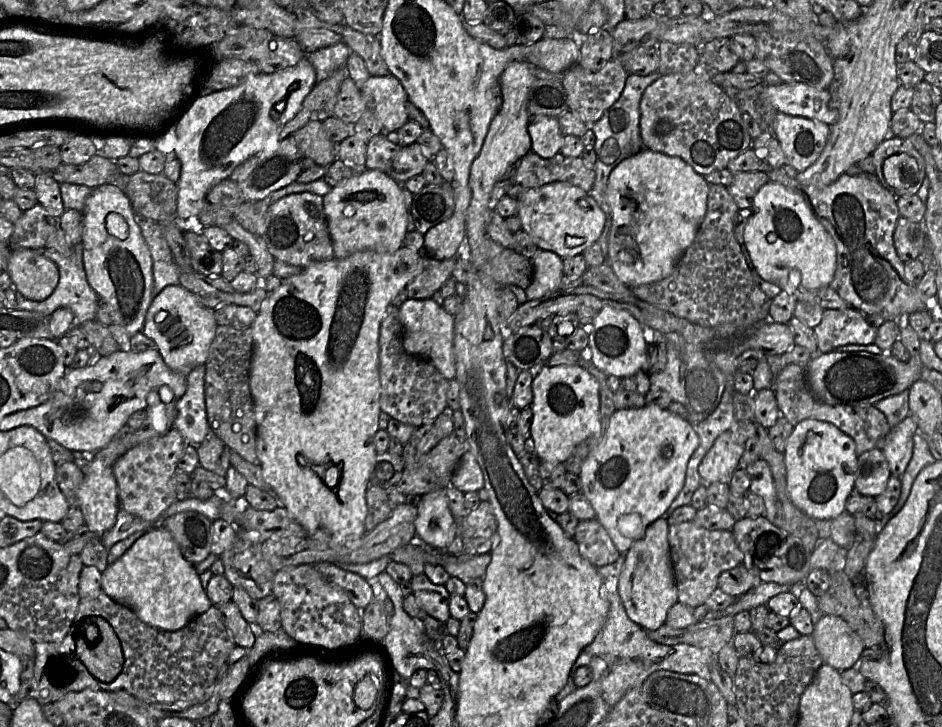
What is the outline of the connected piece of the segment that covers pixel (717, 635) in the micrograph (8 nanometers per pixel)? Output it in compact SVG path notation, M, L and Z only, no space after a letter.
M726 609L721 611L719 616L712 620L697 622L685 628L675 629L666 624L660 626L656 630L651 630L646 633L649 640L662 645L687 644L690 646L709 649L713 654L716 654L725 645L731 643L736 631L734 629L733 616L726 612Z

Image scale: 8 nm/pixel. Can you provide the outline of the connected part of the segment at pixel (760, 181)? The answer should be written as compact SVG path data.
M761 171L733 173L731 184L727 187L730 195L739 209L753 211L753 198L769 178Z

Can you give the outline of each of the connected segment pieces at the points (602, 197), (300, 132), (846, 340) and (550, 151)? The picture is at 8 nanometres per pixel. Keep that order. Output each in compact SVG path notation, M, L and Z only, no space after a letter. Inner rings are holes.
M653 72L645 76L628 75L619 99L598 121L590 125L590 129L596 137L593 147L596 153L596 163L593 168L596 176L593 187L588 193L595 199L605 215L612 216L611 209L606 200L609 175L620 162L632 155L633 150L637 151L640 148L642 143L639 128L640 100L645 89L660 76L659 72Z
M309 121L303 127L295 131L292 136L303 157L312 159L316 165L329 166L336 158L336 145L329 139L321 121Z
M852 307L847 309L825 309L821 322L813 330L818 351L822 353L834 351L838 346L847 344L874 344L877 334L877 328L866 321L866 316Z
M532 117L528 125L531 151L542 158L551 158L560 153L564 134L555 117Z

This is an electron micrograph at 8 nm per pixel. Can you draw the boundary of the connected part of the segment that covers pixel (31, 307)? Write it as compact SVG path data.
M81 242L72 247L72 254L69 257L64 257L56 251L46 248L43 249L42 254L56 264L59 271L59 282L52 294L43 301L28 300L15 289L18 310L37 312L49 317L56 309L64 307L72 311L76 323L95 320L100 298L87 282L82 260Z

